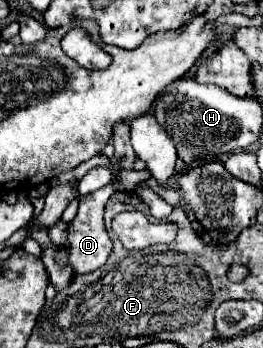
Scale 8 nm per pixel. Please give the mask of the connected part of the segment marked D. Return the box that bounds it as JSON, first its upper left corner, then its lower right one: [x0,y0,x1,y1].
[65,170,149,274]

